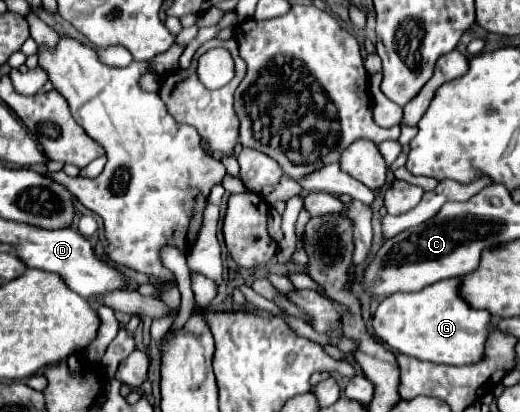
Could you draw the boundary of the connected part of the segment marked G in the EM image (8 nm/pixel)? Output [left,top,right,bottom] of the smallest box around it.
[372,278,490,366]

